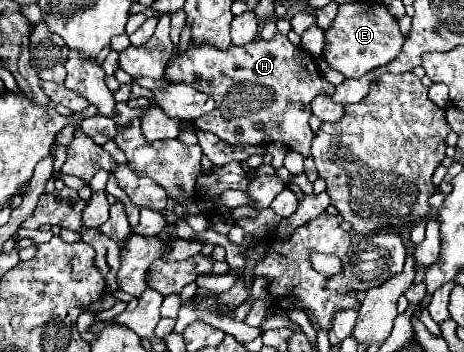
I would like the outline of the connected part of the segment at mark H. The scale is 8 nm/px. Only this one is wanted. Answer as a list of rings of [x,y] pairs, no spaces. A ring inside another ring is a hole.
[[[275,34],[271,40],[255,38],[245,46],[231,44],[227,50],[219,50],[217,46],[187,46],[185,52],[177,54],[177,58],[171,58],[171,62],[165,68],[165,78],[169,82],[185,82],[195,90],[209,94],[215,100],[215,110],[195,120],[195,126],[199,130],[213,132],[221,140],[237,146],[239,144],[267,146],[271,142],[283,142],[289,150],[299,152],[305,158],[305,174],[309,182],[317,180],[317,170],[315,164],[311,162],[311,152],[309,152],[311,140],[315,136],[313,130],[309,128],[311,100],[319,94],[333,94],[335,86],[323,80],[313,58],[303,48],[293,46],[287,40],[287,36]]]

